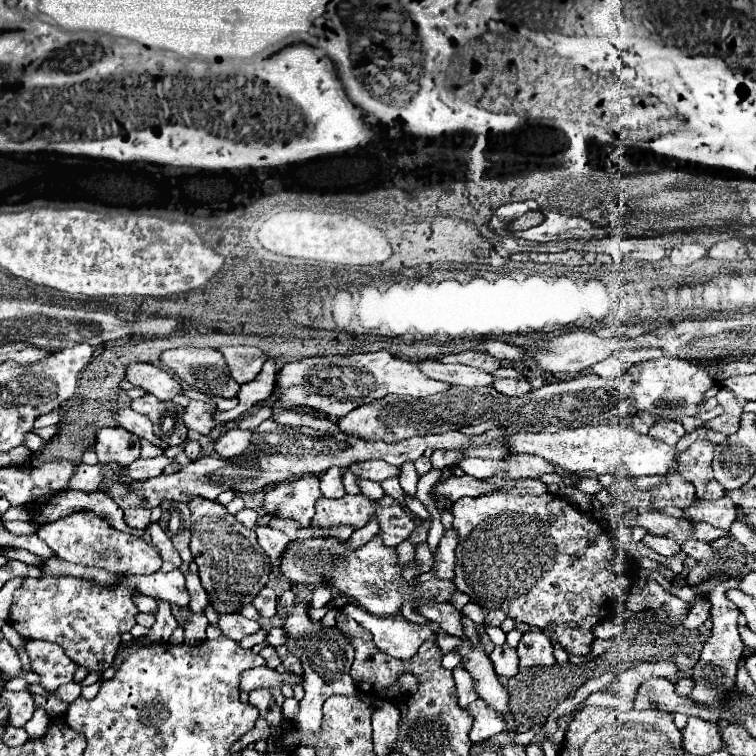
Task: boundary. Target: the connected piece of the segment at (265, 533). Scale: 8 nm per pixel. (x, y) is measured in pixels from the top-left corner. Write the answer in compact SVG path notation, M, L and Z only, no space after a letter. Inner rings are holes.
M266 525L256 527L256 535L258 535L260 547L266 551L270 561L280 563L280 557L284 553L284 549L288 549L288 545L290 545L288 535L282 533L282 531L274 531L274 529L266 527Z

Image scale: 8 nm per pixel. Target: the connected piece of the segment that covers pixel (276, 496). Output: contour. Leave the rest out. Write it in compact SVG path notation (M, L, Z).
M314 475L274 485L262 503L262 511L272 517L294 519L300 527L308 527L314 517L314 503L320 497L318 479Z

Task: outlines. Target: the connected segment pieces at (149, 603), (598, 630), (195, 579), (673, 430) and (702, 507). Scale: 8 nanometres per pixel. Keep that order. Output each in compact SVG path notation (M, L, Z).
M134 593L134 605L138 607L138 611L142 613L150 613L150 611L158 611L158 603L156 599L148 597L148 595L140 595L140 593Z
M604 621L604 623L598 623L598 625L594 627L594 635L596 635L598 639L612 639L612 637L620 635L620 631L622 631L622 625L612 623L612 621Z
M184 573L186 577L186 585L188 585L188 591L190 591L190 609L192 613L202 613L204 607L208 605L208 595L200 583L200 577L196 573Z
M658 421L658 423L650 429L648 435L650 435L652 439L664 441L664 443L668 443L668 445L676 445L684 433L686 433L686 431L684 431L682 423L678 423L678 421Z
M722 497L718 501L698 499L684 513L691 522L704 521L721 529L730 529L730 525L736 521L736 505L730 497Z

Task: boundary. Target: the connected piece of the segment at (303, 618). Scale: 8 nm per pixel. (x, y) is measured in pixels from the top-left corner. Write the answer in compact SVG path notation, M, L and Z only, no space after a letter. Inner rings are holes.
M308 603L294 605L284 621L286 647L302 661L304 669L304 699L300 701L300 713L296 717L298 729L304 733L320 733L322 705L330 695L356 695L356 685L350 677L350 667L354 661L354 649L338 627L324 627L322 621L312 621L308 617Z

